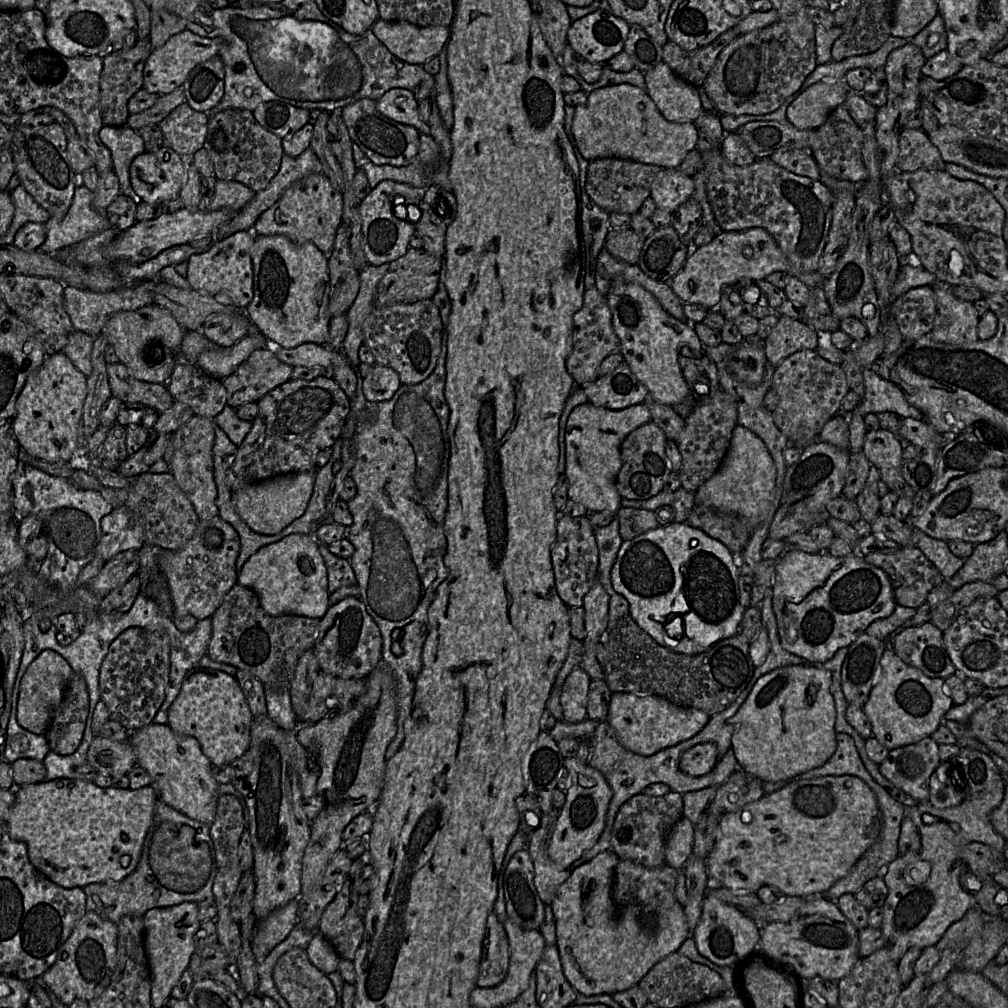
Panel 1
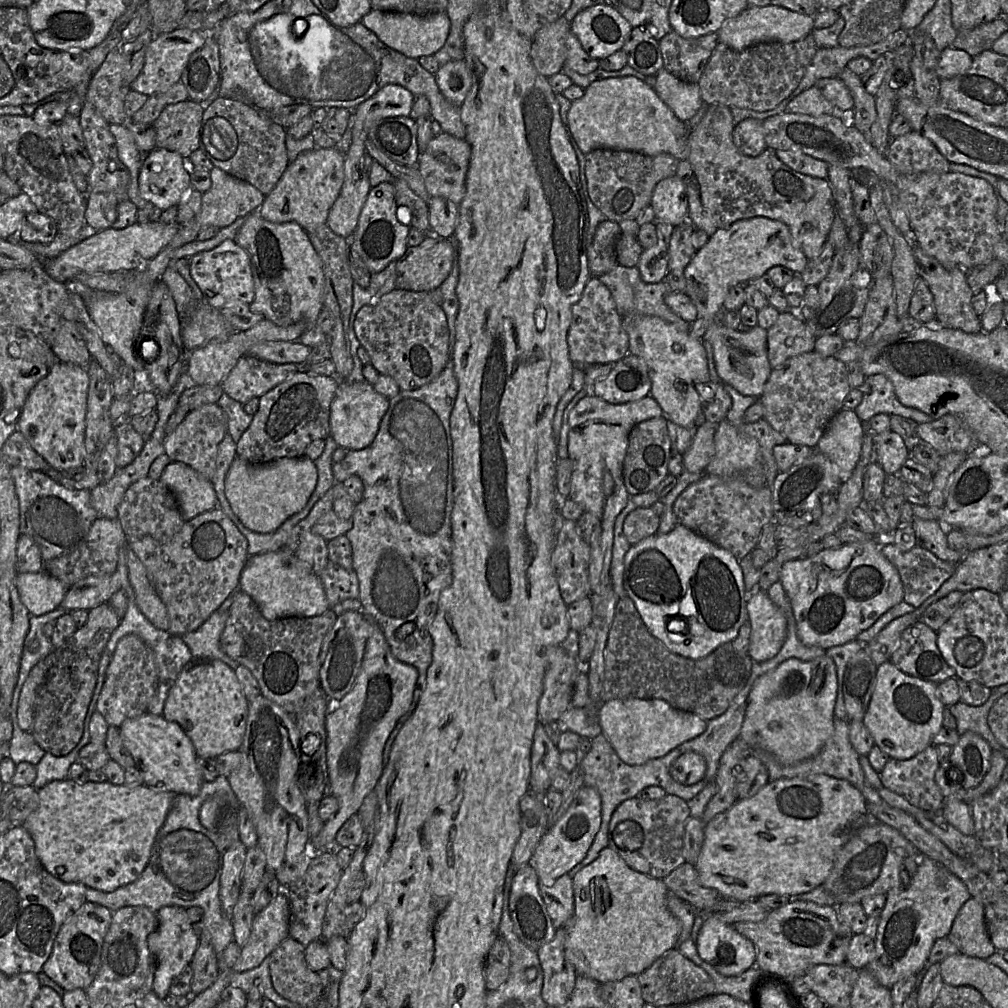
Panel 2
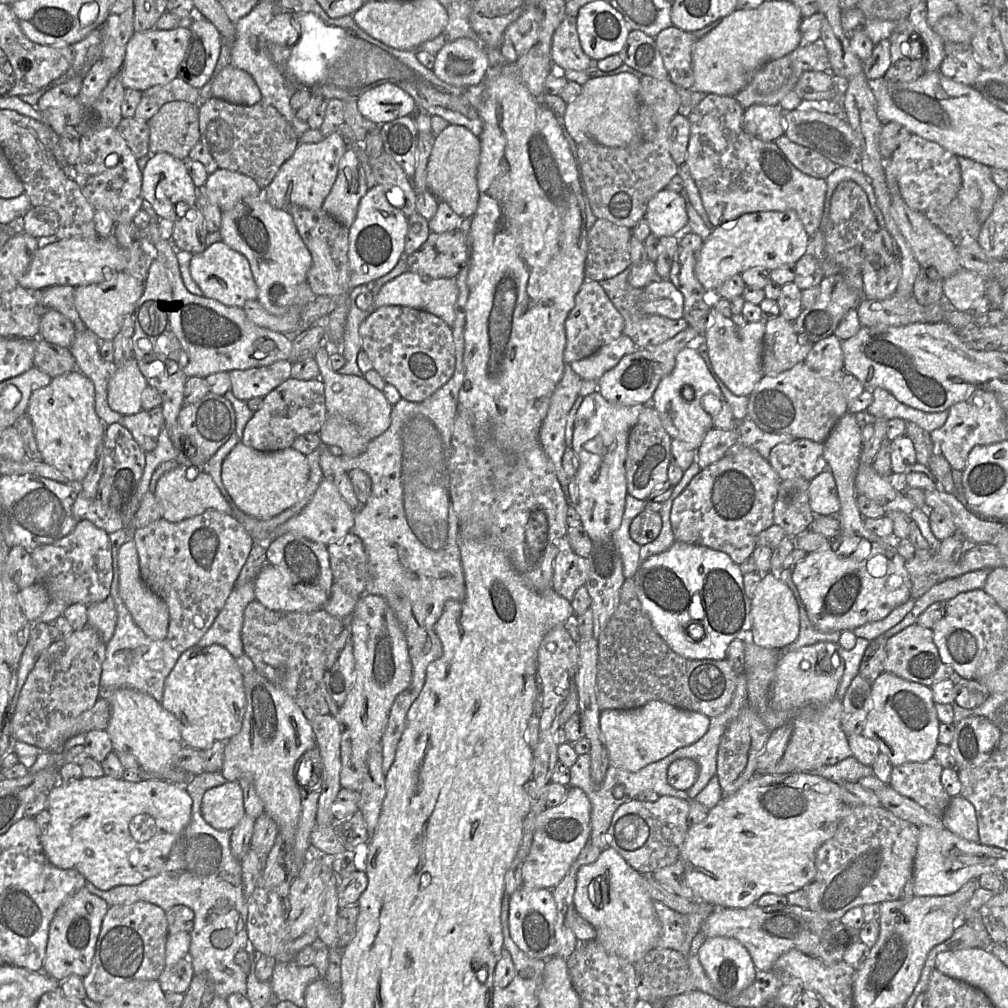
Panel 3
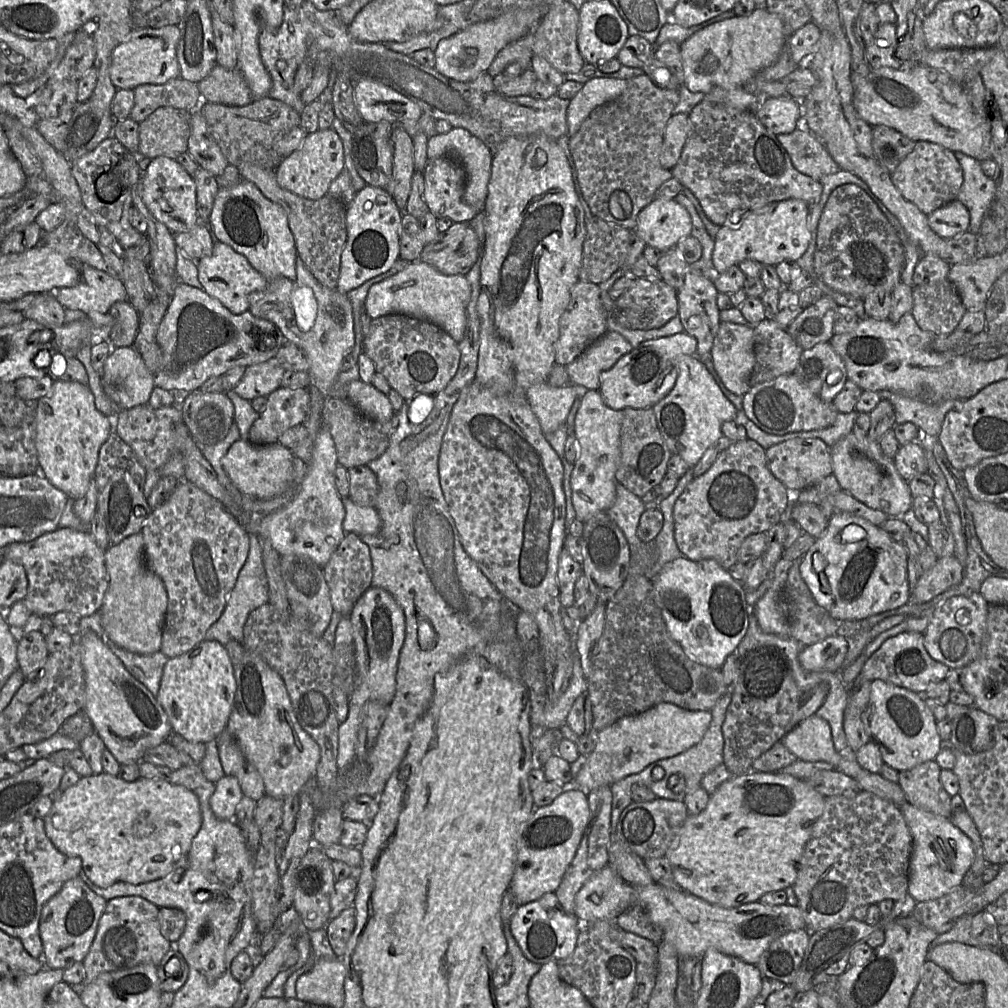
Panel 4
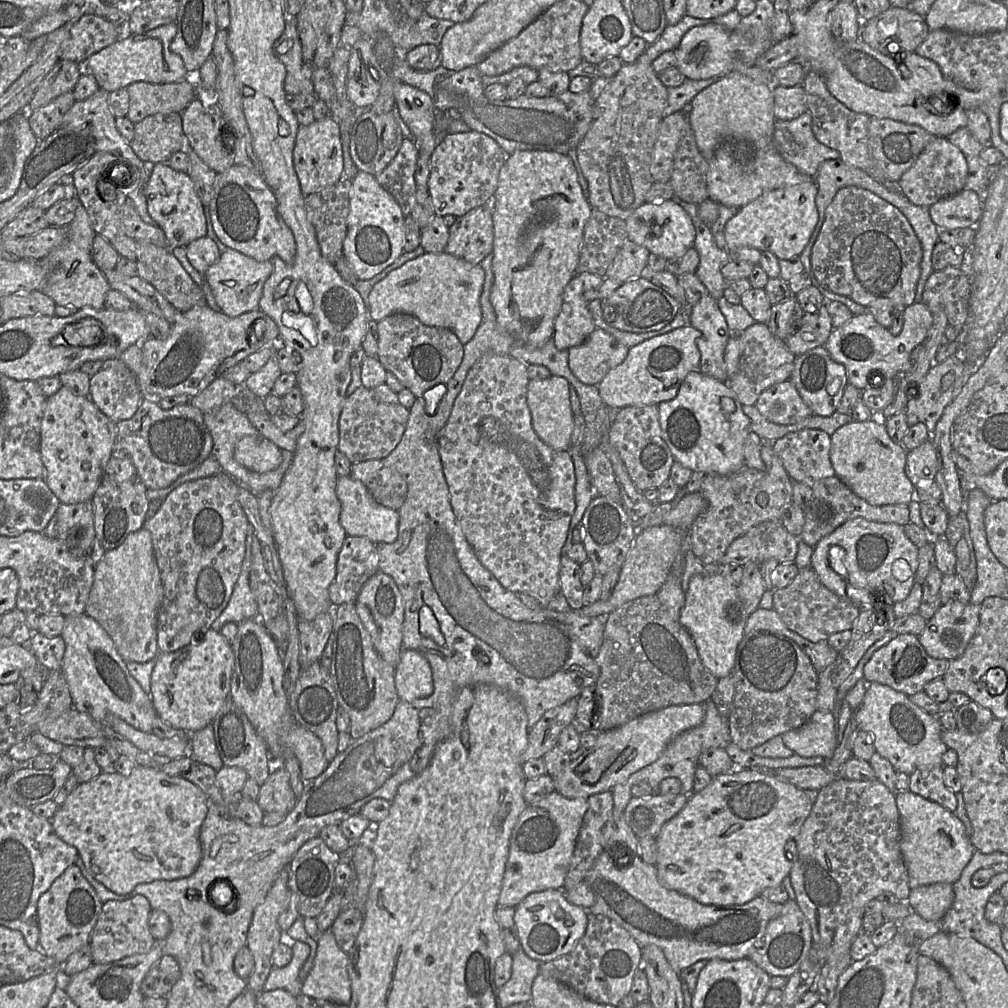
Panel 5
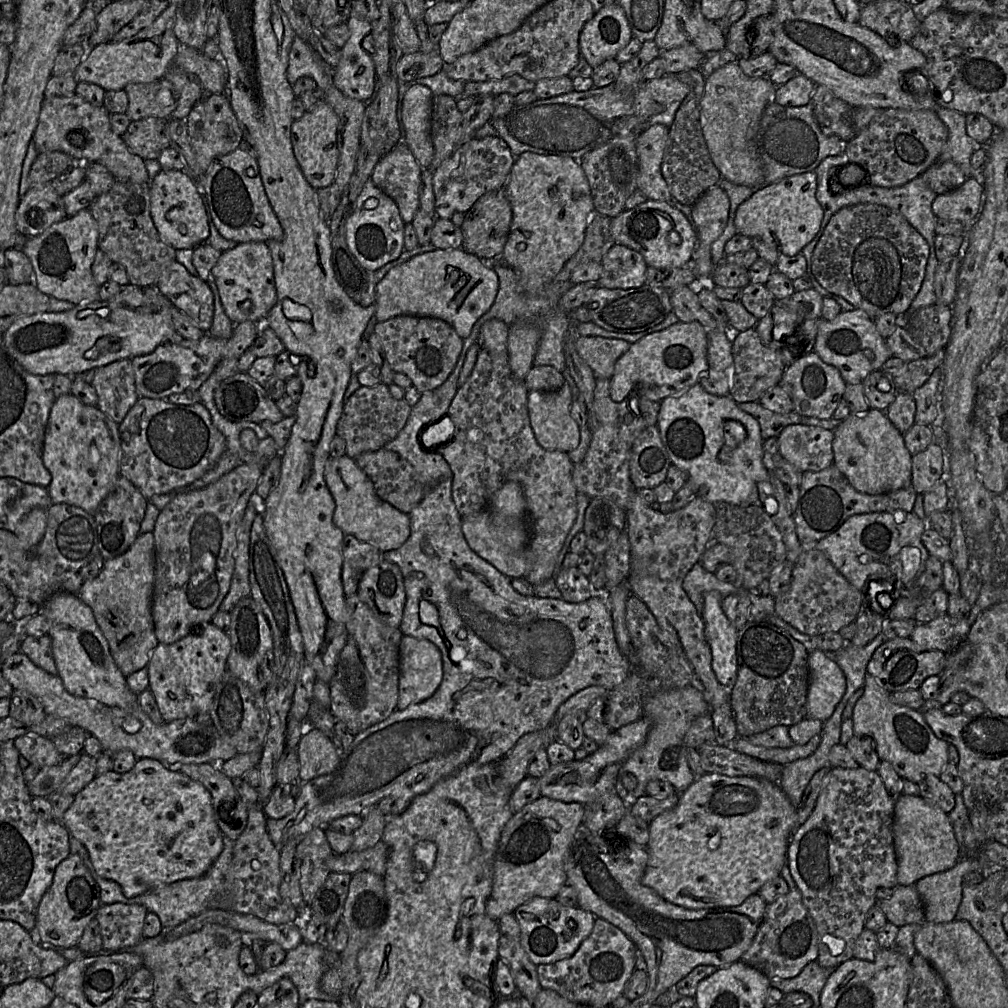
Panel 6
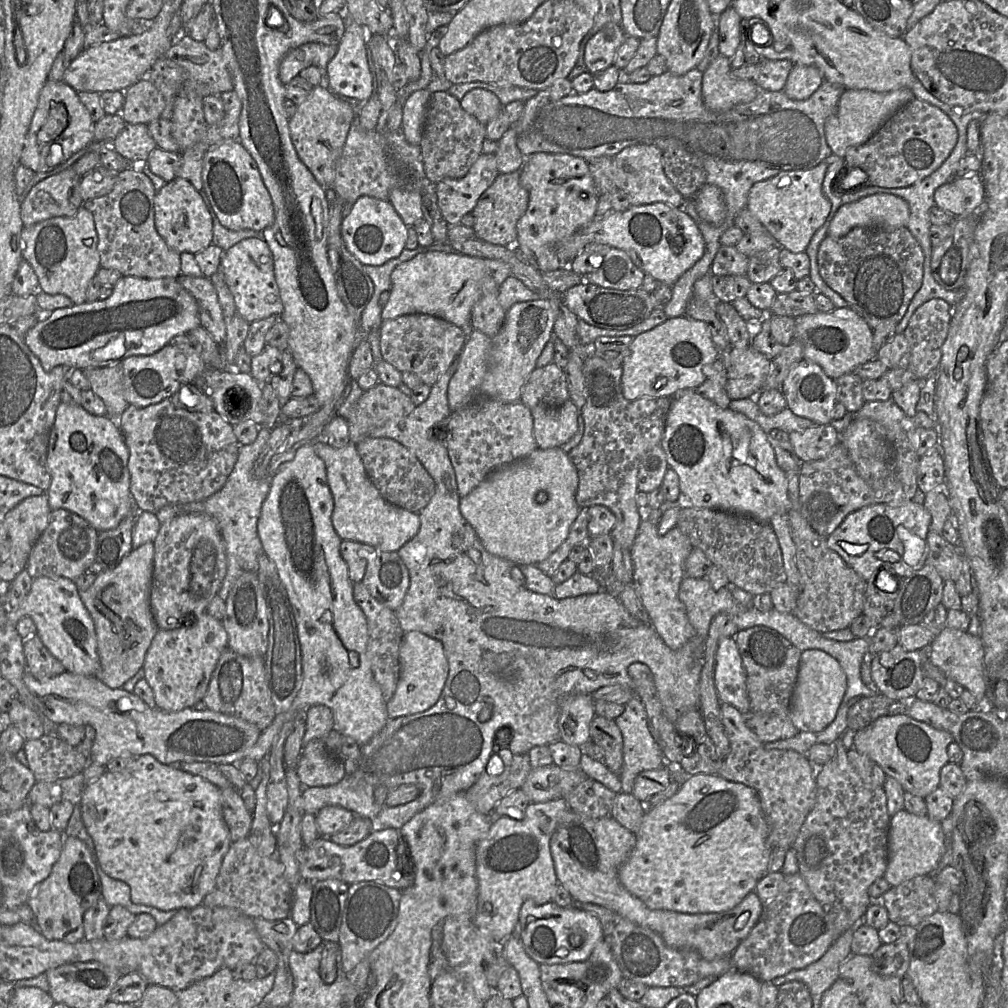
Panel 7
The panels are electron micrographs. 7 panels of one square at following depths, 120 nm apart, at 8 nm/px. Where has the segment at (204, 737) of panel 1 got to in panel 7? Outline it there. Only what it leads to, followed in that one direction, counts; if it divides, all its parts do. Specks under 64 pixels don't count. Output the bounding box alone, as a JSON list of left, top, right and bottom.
[145,612,228,711]

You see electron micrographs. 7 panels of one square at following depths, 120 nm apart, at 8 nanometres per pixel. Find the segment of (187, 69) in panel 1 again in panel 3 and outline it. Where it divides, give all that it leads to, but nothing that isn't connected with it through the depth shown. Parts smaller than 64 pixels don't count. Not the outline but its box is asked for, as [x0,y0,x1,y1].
[120,27,191,92]

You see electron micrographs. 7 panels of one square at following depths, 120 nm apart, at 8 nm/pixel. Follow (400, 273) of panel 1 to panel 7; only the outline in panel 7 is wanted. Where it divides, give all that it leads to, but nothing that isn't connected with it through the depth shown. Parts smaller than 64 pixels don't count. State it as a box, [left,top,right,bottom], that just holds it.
[471,172,529,246]

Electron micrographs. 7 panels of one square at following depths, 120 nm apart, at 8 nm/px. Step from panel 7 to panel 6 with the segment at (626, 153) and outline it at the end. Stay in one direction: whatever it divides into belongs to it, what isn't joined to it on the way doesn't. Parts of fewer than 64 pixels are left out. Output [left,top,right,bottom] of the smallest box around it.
[637,124,673,203]

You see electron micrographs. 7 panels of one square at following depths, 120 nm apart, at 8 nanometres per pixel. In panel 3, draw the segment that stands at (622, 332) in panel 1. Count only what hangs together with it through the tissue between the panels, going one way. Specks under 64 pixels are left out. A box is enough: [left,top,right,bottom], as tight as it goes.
[646,347,726,450]

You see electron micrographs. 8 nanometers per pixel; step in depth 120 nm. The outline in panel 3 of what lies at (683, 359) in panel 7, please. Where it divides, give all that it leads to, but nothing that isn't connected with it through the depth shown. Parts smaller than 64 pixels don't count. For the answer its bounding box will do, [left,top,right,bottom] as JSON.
[597,326,705,405]

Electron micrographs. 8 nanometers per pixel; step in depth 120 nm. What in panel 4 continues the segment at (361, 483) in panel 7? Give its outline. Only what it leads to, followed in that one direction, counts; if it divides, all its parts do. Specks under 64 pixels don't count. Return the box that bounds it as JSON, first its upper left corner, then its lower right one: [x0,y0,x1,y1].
[341,497,381,535]

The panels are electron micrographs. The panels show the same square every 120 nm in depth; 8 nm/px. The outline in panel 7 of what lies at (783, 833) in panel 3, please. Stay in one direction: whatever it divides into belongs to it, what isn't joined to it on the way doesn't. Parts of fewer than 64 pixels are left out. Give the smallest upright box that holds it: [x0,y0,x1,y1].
[618,774,771,914]

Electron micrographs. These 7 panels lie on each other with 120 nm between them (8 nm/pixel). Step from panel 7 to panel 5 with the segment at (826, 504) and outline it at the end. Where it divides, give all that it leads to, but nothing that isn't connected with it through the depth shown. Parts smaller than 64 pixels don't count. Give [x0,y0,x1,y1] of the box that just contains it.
[798,475,910,547]

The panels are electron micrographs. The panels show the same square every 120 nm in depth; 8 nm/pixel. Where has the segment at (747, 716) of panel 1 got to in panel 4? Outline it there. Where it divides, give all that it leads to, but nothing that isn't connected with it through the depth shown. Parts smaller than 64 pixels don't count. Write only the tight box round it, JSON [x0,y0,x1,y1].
[798,635,847,673]

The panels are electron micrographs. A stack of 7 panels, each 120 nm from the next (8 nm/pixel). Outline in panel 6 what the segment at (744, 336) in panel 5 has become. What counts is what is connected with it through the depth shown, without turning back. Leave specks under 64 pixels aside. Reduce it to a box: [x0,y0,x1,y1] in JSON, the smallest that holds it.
[729,327,787,403]

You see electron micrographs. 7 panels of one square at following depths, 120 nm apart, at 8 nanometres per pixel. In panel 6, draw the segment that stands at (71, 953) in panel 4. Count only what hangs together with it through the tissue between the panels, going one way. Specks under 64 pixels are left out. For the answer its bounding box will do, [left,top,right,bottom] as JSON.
[34,854,101,949]

